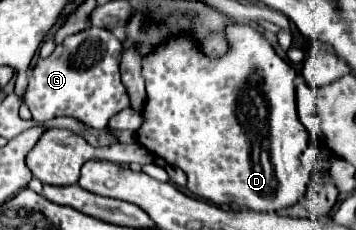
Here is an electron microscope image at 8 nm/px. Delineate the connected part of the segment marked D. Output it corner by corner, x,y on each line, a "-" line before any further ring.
247,23
225,27
225,39
231,49
221,57
209,57
199,49
195,35
175,33
143,59
141,75
147,87
147,103
143,107
143,125
135,135
153,155
187,173
187,187
193,195
215,205
239,205
271,213
297,203
309,179
299,159
309,135
303,131
295,109
295,71

